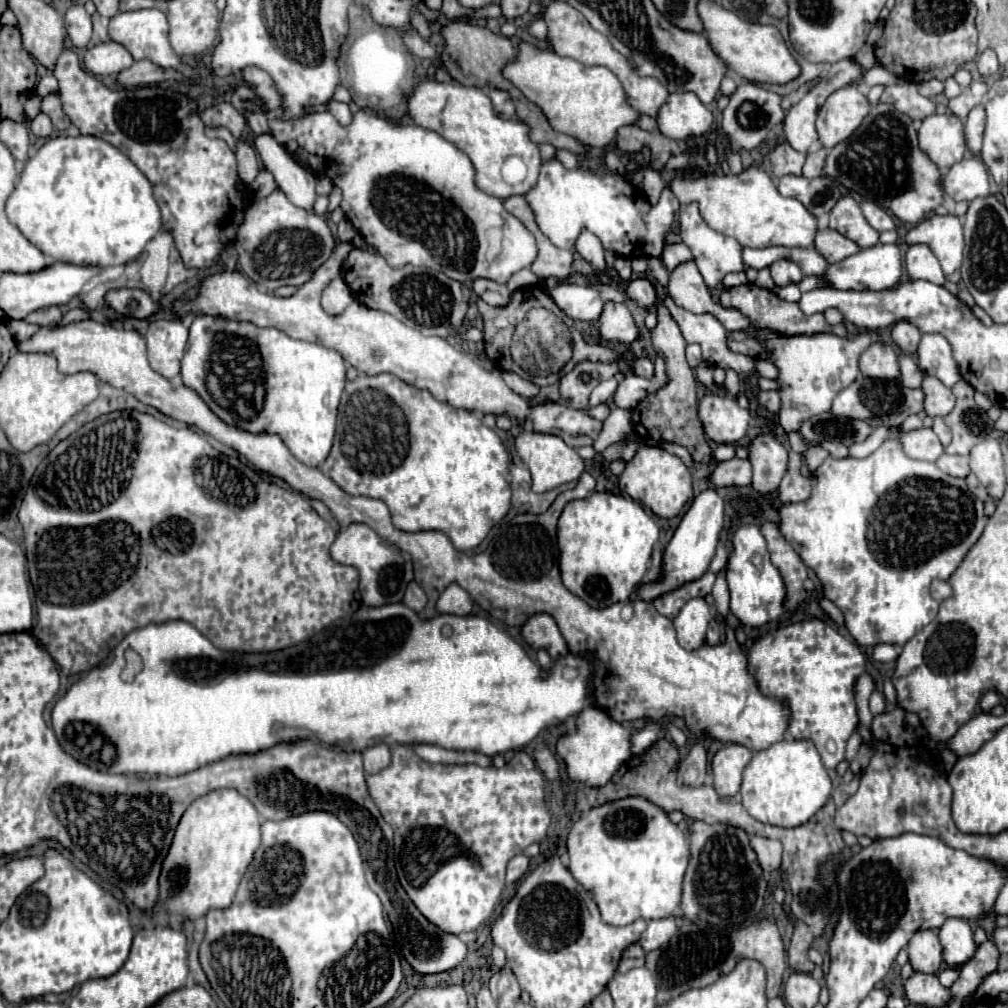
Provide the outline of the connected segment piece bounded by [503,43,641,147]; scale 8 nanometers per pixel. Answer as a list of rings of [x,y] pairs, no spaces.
[[[521,43],[519,45],[517,59],[503,69],[503,75],[517,89],[521,89],[523,95],[529,101],[533,101],[535,105],[539,105],[543,109],[545,117],[549,119],[549,123],[559,133],[567,133],[567,135],[579,139],[581,143],[585,143],[589,147],[605,147],[605,145],[609,145],[617,137],[617,129],[619,127],[635,125],[639,121],[639,117],[641,117],[639,111],[629,105],[629,97],[623,91],[621,81],[607,67],[587,67],[587,65],[581,65],[579,61],[569,59],[569,57],[559,57],[557,53],[535,49],[529,43]]]

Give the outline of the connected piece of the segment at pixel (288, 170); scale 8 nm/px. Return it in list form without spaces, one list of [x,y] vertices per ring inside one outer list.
[[[257,135],[255,149],[261,155],[263,167],[273,173],[279,189],[283,189],[287,199],[293,205],[299,205],[301,209],[313,213],[313,203],[317,199],[315,177],[299,167],[295,159],[285,149],[281,149],[271,135]]]

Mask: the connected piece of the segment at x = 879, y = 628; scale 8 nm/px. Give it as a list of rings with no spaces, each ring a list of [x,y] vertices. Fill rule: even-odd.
[[[897,437],[893,439],[887,439],[881,443],[881,447],[871,453],[869,457],[865,459],[855,459],[855,457],[843,457],[843,459],[835,459],[835,457],[827,457],[823,461],[823,465],[815,471],[815,475],[811,477],[811,497],[803,503],[787,503],[787,505],[781,505],[779,507],[779,531],[783,533],[783,537],[787,537],[787,541],[791,541],[793,549],[799,553],[801,561],[815,571],[817,579],[821,581],[823,585],[823,593],[829,601],[833,601],[845,615],[845,625],[851,633],[851,637],[861,645],[861,647],[867,647],[867,645],[881,645],[881,643],[891,643],[891,645],[899,645],[903,647],[915,633],[919,633],[925,625],[929,625],[937,611],[939,611],[939,603],[929,595],[929,583],[933,579],[943,579],[943,581],[949,581],[949,577],[953,575],[953,571],[961,565],[963,557],[967,555],[967,551],[975,545],[975,541],[981,537],[983,533],[983,527],[987,523],[987,517],[983,513],[983,501],[977,499],[965,485],[963,479],[957,479],[957,477],[951,477],[951,475],[945,475],[941,469],[937,469],[935,463],[927,463],[927,461],[917,461],[917,459],[911,459],[903,453],[903,447],[901,447],[901,441]],[[869,595],[877,597],[877,601],[871,601]]]

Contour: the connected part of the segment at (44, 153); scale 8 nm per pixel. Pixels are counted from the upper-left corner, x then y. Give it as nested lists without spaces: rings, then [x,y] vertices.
[[[79,135],[49,139],[25,165],[17,187],[7,201],[9,221],[51,261],[75,265],[123,265],[135,261],[161,229],[161,211],[147,177],[111,143]]]

